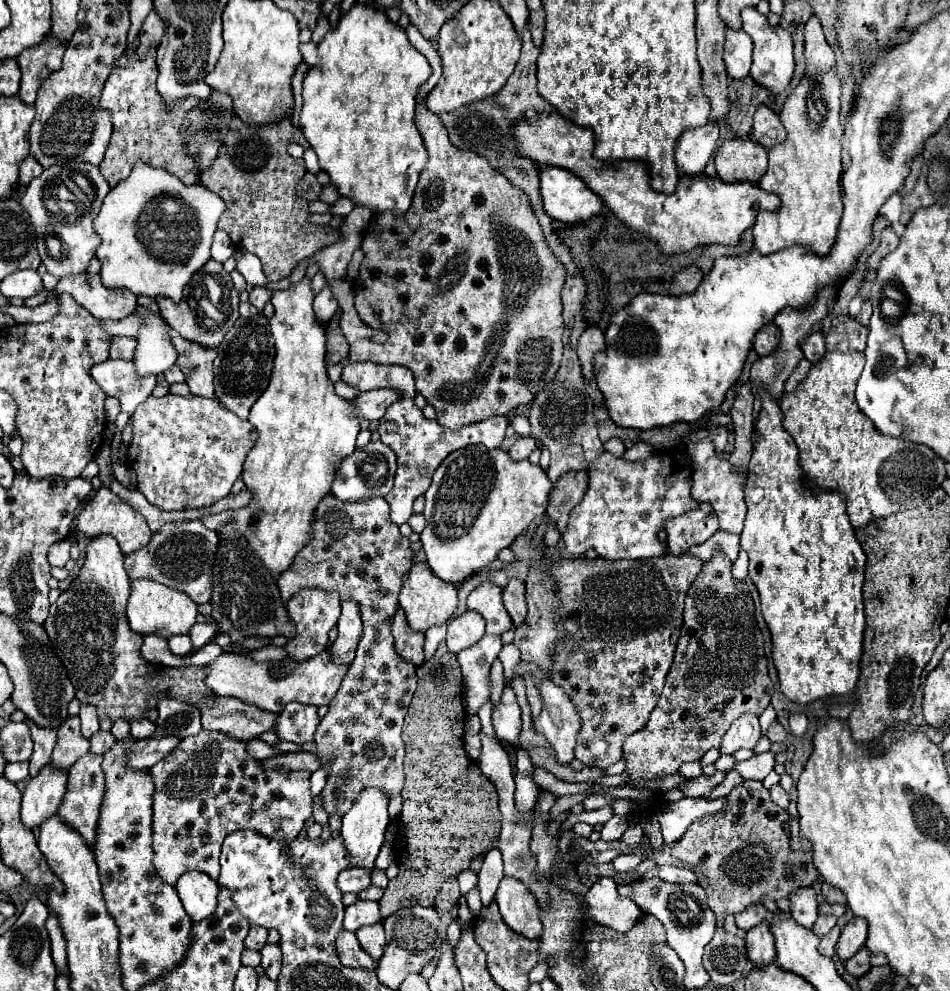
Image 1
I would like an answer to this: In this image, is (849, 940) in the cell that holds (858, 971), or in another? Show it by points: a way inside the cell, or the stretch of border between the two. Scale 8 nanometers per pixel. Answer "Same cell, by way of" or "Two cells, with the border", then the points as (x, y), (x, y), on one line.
Two cells, with the border (844, 962), (850, 959), (850, 957), (853, 957), (858, 951), (860, 951), (860, 949), (862, 949), (862, 947), (865, 946)

